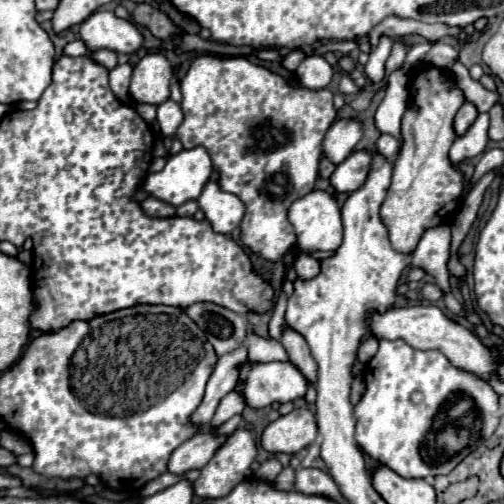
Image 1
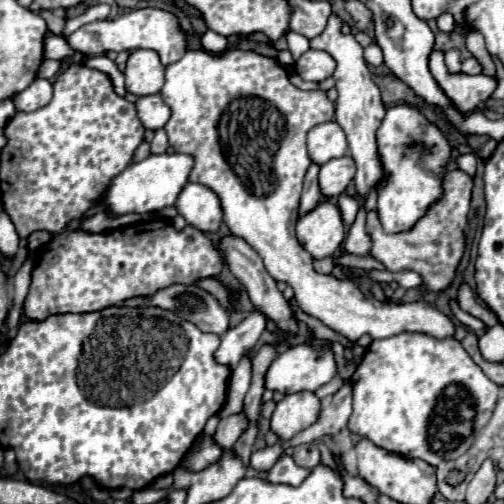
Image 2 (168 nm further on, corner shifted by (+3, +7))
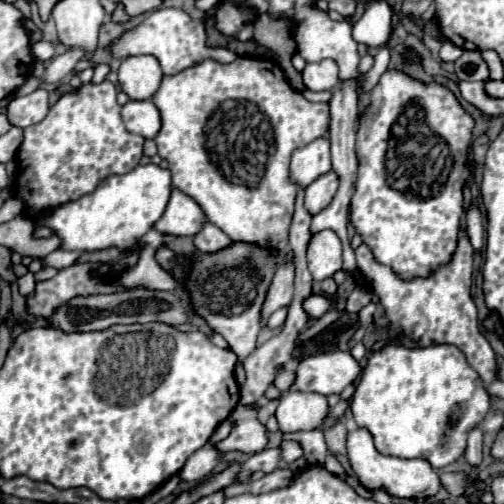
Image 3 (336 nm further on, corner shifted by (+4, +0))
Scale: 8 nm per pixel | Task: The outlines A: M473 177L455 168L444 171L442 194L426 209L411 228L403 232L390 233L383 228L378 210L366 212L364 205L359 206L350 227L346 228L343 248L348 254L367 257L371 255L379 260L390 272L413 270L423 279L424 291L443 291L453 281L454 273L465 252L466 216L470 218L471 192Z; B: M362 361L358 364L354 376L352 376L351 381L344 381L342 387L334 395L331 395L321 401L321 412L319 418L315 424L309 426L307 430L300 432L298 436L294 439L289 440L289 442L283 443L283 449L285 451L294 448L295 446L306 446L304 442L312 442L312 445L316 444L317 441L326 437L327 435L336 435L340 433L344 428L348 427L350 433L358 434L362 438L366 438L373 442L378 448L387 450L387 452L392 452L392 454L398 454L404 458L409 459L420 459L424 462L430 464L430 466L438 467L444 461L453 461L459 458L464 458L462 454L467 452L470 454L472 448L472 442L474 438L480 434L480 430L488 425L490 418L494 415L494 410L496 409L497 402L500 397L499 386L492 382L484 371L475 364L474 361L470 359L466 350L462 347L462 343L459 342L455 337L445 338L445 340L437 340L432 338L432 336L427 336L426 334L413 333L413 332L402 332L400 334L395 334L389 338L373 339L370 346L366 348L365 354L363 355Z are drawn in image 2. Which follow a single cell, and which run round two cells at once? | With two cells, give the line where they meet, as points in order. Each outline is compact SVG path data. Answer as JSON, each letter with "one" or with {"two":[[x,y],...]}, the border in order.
{"A":{"two":[[367,213],[365,229],[371,240],[370,254]]},"B":{"two":[[351,381],[352,409],[347,419],[347,426]]}}

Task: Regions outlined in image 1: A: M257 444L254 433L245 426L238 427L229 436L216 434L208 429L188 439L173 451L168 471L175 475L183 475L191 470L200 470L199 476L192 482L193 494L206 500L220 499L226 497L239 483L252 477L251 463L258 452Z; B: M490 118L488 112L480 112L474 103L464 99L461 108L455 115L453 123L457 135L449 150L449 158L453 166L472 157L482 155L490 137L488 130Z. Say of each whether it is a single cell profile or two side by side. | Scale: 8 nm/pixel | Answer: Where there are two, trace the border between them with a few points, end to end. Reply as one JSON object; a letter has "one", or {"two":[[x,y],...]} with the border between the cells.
{"A":{"two":[[228,436],[214,453],[200,470]]},"B":{"two":[[480,112],[464,133],[457,136]]}}

